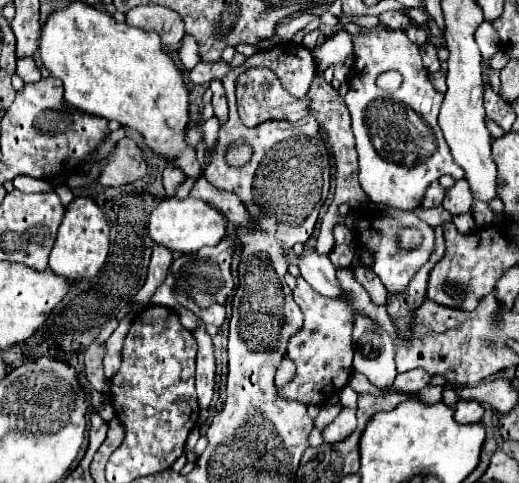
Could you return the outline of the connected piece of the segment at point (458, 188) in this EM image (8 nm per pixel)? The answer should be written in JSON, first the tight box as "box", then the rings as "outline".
{"box":[443,180,473,216],"outline":[[[457,180],[451,188],[447,188],[443,208],[449,210],[453,216],[469,212],[471,204],[473,204],[473,198],[471,198],[471,192],[467,190],[467,182]]]}

